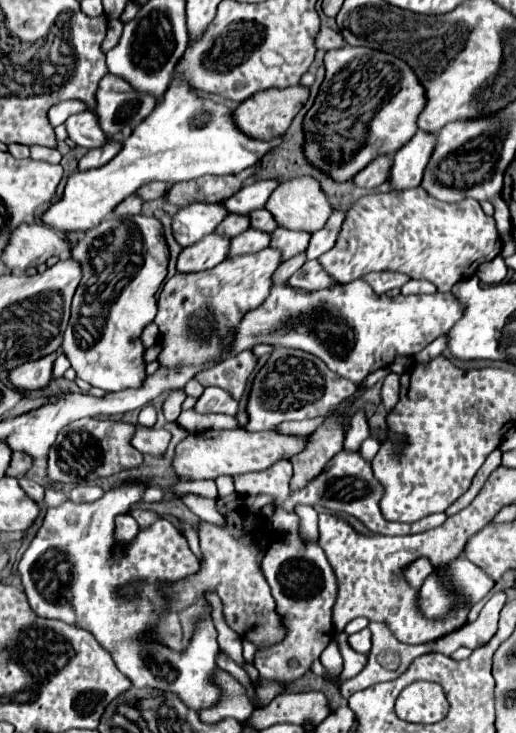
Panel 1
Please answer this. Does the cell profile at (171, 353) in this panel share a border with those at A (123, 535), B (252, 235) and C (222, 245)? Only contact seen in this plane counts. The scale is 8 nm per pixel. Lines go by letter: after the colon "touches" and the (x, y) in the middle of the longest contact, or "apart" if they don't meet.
A: apart
B: touches (249, 252)
C: touches (203, 270)

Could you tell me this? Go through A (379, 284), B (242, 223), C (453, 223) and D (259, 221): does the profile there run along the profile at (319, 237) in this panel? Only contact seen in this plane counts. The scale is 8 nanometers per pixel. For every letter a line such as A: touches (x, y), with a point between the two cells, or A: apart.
A: apart
B: apart
C: touches (336, 238)
D: apart

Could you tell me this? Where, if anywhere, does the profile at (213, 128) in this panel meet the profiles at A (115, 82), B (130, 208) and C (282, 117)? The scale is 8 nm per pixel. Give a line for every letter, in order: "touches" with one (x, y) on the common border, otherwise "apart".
A: touches (147, 115)
B: touches (121, 201)
C: touches (248, 134)

